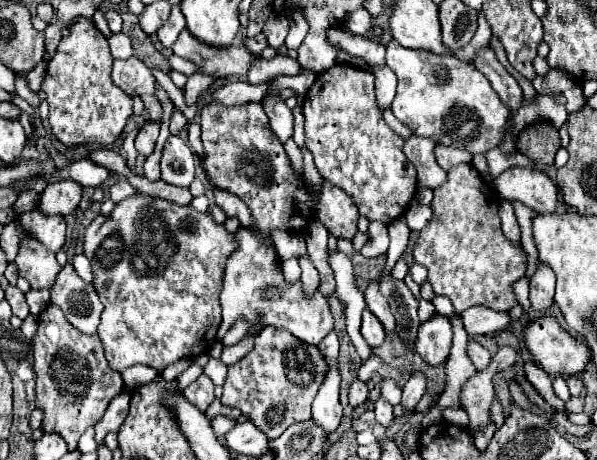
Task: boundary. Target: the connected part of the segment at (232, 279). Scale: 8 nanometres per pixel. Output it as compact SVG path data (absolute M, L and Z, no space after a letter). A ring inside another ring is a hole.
M240 229L236 239L238 239L240 249L226 263L224 287L220 293L222 323L218 327L216 339L222 339L226 335L226 331L238 319L246 319L250 323L248 335L252 335L252 337L256 337L266 325L272 325L272 327L290 331L294 337L298 337L304 343L318 345L334 329L334 317L332 317L328 301L320 293L320 289L316 289L312 295L306 295L300 279L294 283L286 283L276 247L268 239L262 239L260 235L256 235L248 229ZM270 287L276 287L280 291L280 299L266 297L266 289L270 289Z

